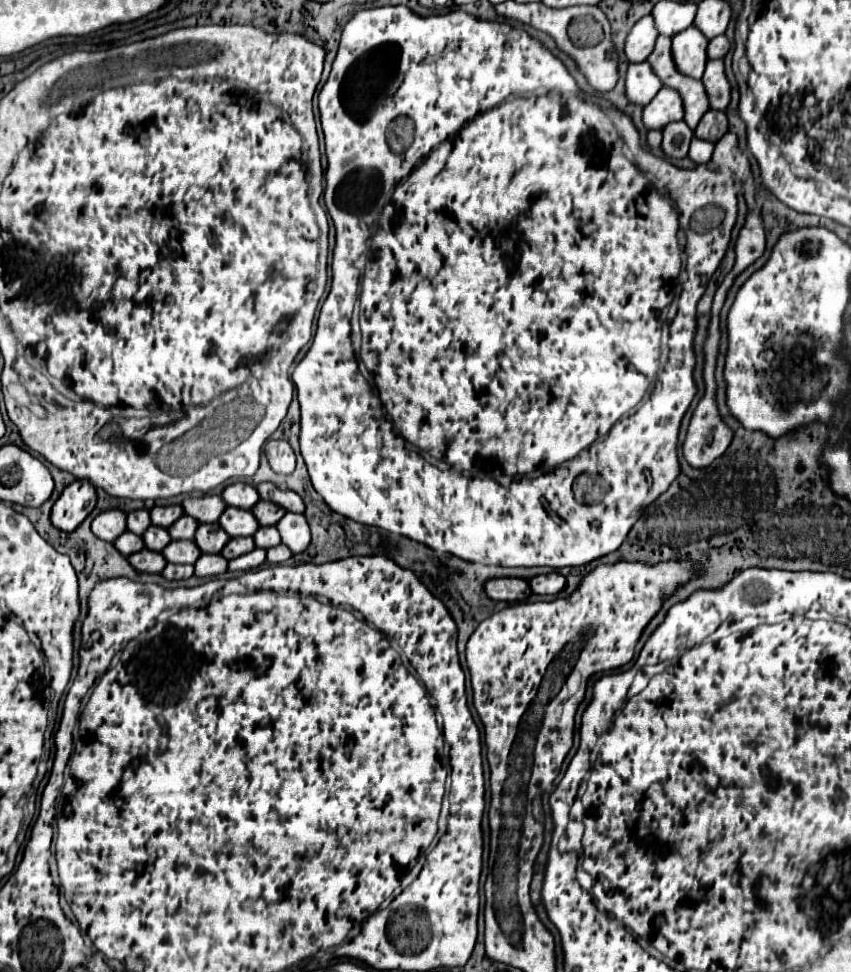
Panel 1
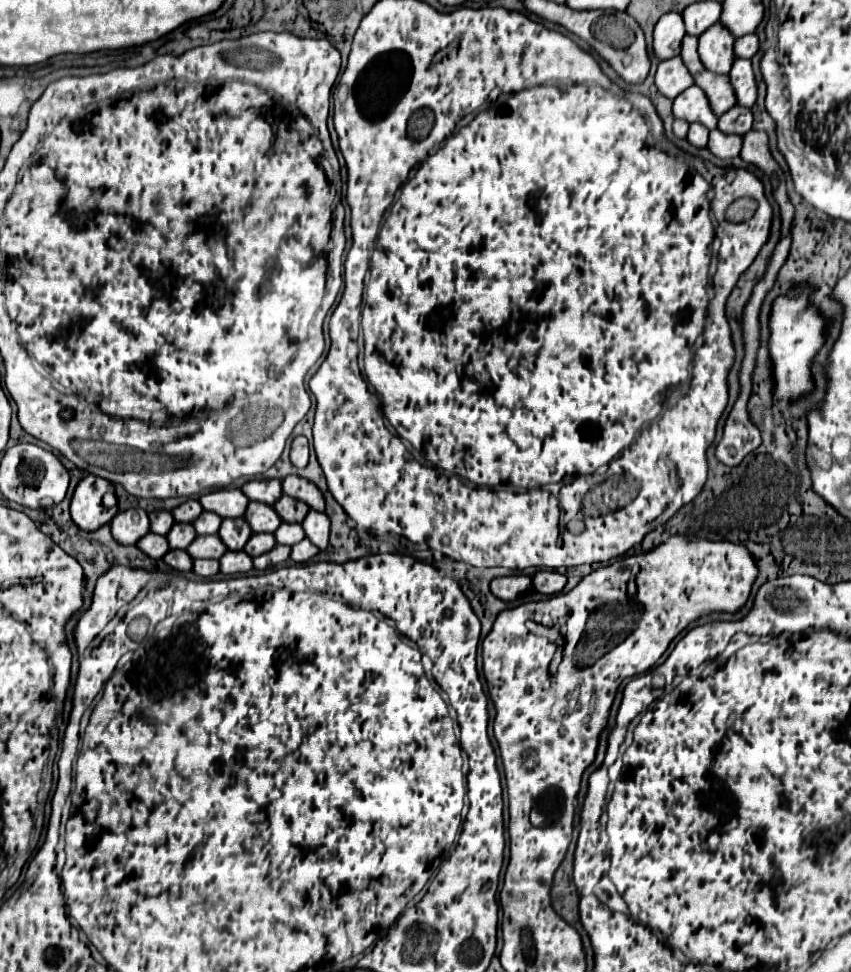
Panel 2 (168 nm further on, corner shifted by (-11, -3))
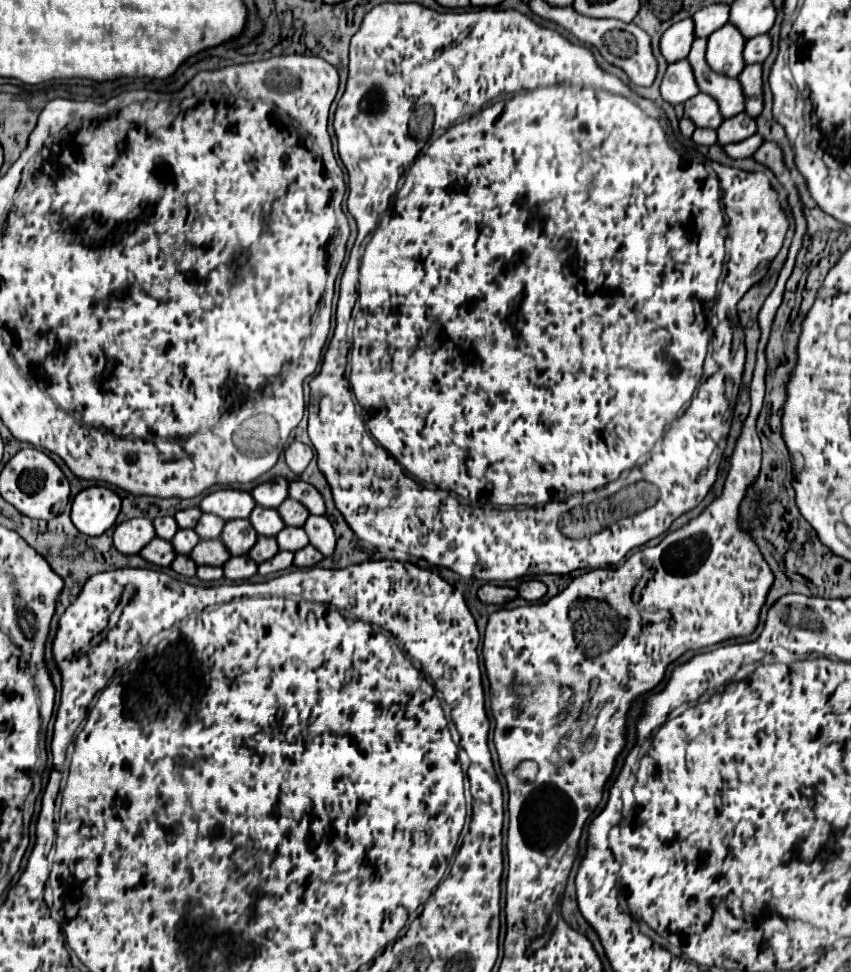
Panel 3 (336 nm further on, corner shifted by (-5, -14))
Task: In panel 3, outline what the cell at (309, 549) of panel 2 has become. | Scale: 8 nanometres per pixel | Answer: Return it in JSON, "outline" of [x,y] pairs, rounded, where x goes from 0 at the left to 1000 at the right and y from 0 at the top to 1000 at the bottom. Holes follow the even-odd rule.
{"outline":[[[360,562],[355,566],[350,566],[345,570],[345,582],[348,584],[367,584],[371,582],[381,572],[369,564],[369,562]]]}

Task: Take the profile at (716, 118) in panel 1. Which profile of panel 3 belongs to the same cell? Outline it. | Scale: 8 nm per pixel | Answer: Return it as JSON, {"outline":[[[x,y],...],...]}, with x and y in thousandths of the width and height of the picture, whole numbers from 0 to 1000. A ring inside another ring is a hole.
{"outline":[[[872,115],[863,121],[851,123],[841,136],[844,136],[844,146],[851,150],[851,148],[870,146],[870,144],[877,144],[879,140],[884,140],[888,136],[888,126],[886,126],[886,121],[881,121]]]}

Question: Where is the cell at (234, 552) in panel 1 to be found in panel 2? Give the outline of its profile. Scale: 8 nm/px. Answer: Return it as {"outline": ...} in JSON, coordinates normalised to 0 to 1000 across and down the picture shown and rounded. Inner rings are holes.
{"outline":[[[298,548],[298,550],[291,555],[287,567],[289,567],[294,573],[301,573],[301,571],[308,571],[308,569],[317,567],[322,561],[324,561],[324,555],[322,555],[320,548]]]}

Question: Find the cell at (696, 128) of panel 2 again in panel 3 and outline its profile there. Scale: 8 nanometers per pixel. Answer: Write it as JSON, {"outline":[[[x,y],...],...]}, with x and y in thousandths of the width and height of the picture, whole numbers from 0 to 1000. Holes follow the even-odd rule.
{"outline":[[[818,132],[813,138],[813,144],[816,144],[816,148],[823,148],[823,150],[837,150],[837,148],[841,148],[841,136],[830,134],[830,132]]]}

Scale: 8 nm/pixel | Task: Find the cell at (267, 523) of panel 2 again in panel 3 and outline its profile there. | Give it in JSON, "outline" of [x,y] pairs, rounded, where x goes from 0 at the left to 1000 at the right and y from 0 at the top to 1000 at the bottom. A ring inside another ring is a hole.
{"outline":[[[301,521],[291,535],[298,541],[298,545],[303,547],[303,551],[324,551],[334,543],[329,529],[320,523]]]}

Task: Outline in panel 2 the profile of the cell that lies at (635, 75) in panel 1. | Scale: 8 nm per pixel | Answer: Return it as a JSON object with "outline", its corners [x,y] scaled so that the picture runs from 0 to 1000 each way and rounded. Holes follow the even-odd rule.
{"outline":[[[790,59],[790,61],[783,61],[773,67],[771,90],[785,102],[792,102],[801,94],[806,94],[813,85],[816,85],[816,81],[808,75],[808,69],[804,67],[801,59]]]}

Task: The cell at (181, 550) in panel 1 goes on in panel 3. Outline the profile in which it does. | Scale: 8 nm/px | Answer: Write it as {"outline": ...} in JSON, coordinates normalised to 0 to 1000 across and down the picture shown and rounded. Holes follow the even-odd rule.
{"outline":[[[237,556],[230,560],[230,564],[223,568],[223,574],[233,580],[233,582],[261,582],[270,570],[266,566],[266,562],[261,560],[261,556]]]}

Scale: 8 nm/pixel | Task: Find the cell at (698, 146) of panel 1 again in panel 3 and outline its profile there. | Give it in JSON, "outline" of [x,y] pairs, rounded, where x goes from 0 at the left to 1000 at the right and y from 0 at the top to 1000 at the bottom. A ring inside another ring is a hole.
{"outline":[[[886,138],[886,140],[881,140],[881,142],[872,144],[872,146],[853,148],[853,150],[848,150],[848,154],[851,154],[851,158],[853,158],[855,163],[870,165],[870,163],[879,163],[879,160],[884,160],[884,158],[888,156],[891,148],[895,148],[895,146],[898,146],[898,144],[895,144],[895,140]]]}

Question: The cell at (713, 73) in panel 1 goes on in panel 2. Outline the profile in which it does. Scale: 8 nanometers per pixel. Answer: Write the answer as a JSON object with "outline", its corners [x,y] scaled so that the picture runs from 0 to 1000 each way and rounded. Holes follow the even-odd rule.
{"outline":[[[865,61],[860,67],[860,73],[858,73],[858,83],[863,87],[867,108],[884,110],[888,106],[888,98],[891,98],[884,63],[881,61]]]}

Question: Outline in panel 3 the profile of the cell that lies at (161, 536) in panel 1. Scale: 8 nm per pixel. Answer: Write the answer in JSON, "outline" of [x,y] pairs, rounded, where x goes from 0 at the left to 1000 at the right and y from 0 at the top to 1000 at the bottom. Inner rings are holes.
{"outline":[[[209,545],[207,551],[202,553],[202,562],[204,562],[207,570],[223,570],[233,558],[235,558],[235,553],[226,545]]]}

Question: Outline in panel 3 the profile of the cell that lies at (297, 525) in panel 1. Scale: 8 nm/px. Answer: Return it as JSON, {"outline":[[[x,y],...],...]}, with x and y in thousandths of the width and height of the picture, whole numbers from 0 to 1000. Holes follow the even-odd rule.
{"outline":[[[364,531],[357,539],[357,545],[362,549],[364,560],[369,560],[369,564],[374,564],[378,572],[388,572],[392,568],[395,551],[383,531]]]}

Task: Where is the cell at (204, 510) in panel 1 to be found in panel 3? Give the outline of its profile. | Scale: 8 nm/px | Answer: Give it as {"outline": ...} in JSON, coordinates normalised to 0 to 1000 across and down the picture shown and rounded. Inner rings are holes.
{"outline":[[[254,504],[240,510],[235,516],[237,527],[251,529],[263,537],[270,537],[275,533],[291,533],[298,521],[298,512],[284,504]]]}

